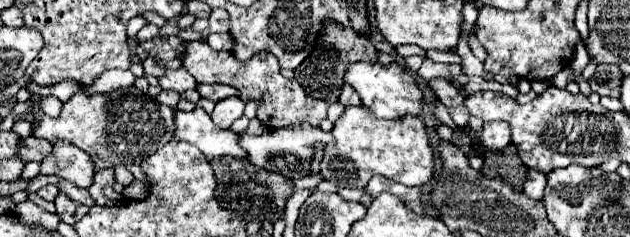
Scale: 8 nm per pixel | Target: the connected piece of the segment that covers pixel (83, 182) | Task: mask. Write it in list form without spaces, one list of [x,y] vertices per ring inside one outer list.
[[[55,141],[49,157],[41,161],[43,175],[57,175],[71,181],[77,187],[87,189],[93,183],[93,161],[79,147],[69,141]]]

